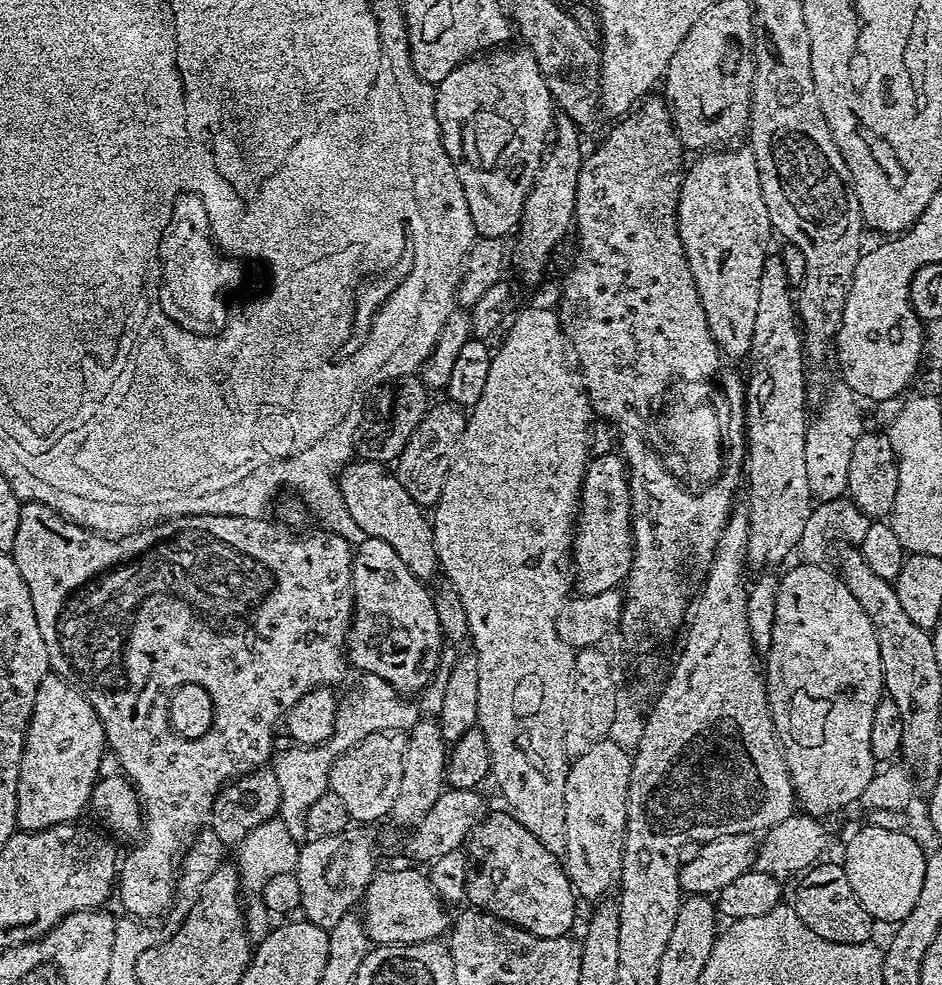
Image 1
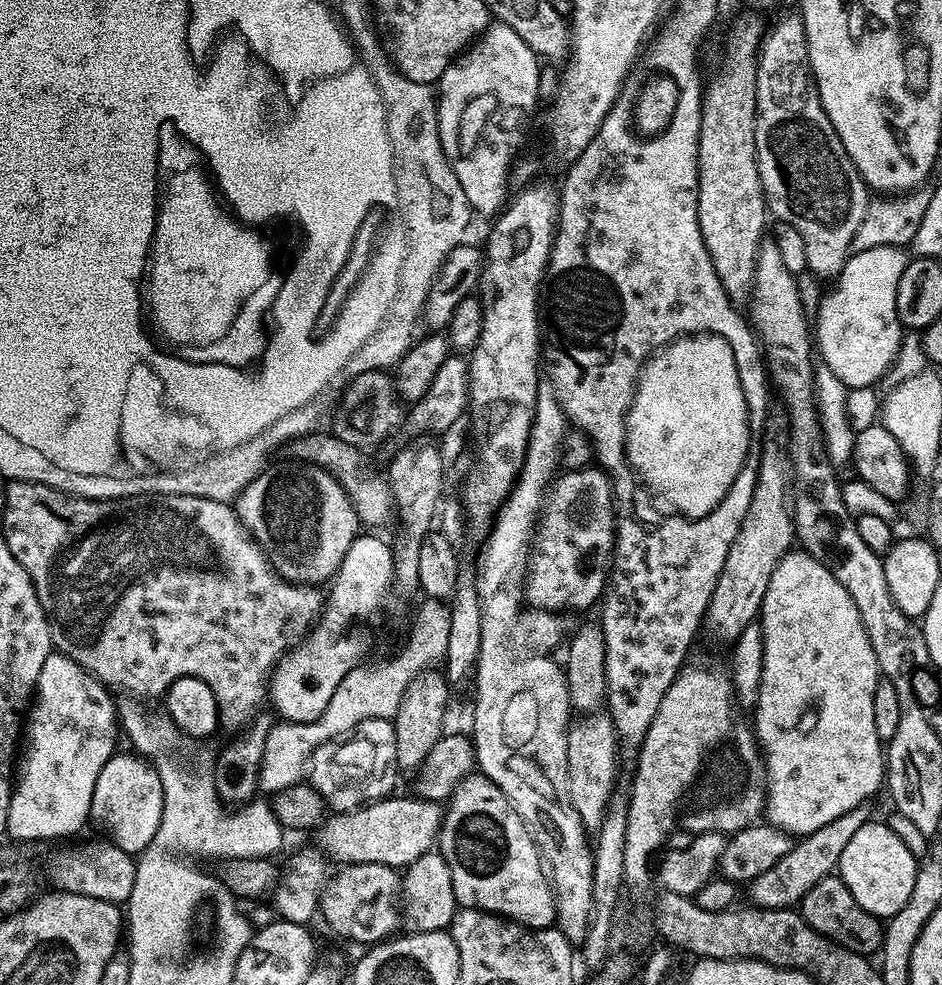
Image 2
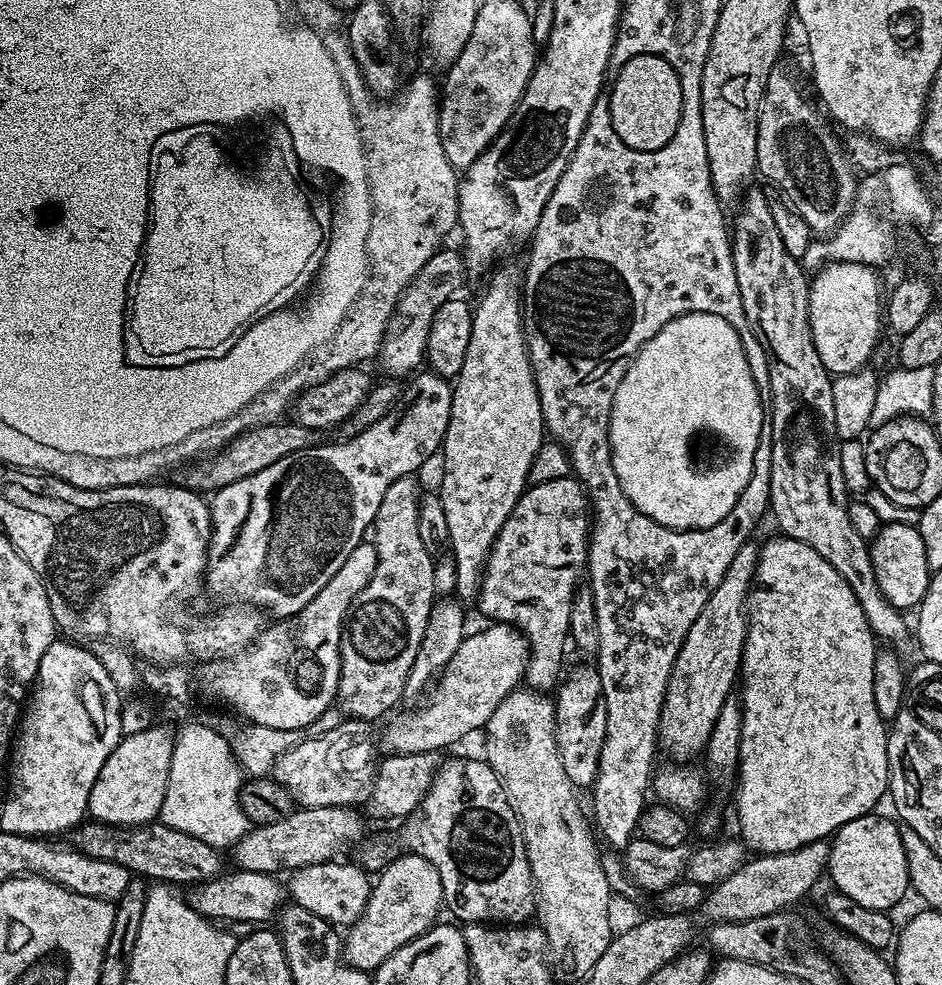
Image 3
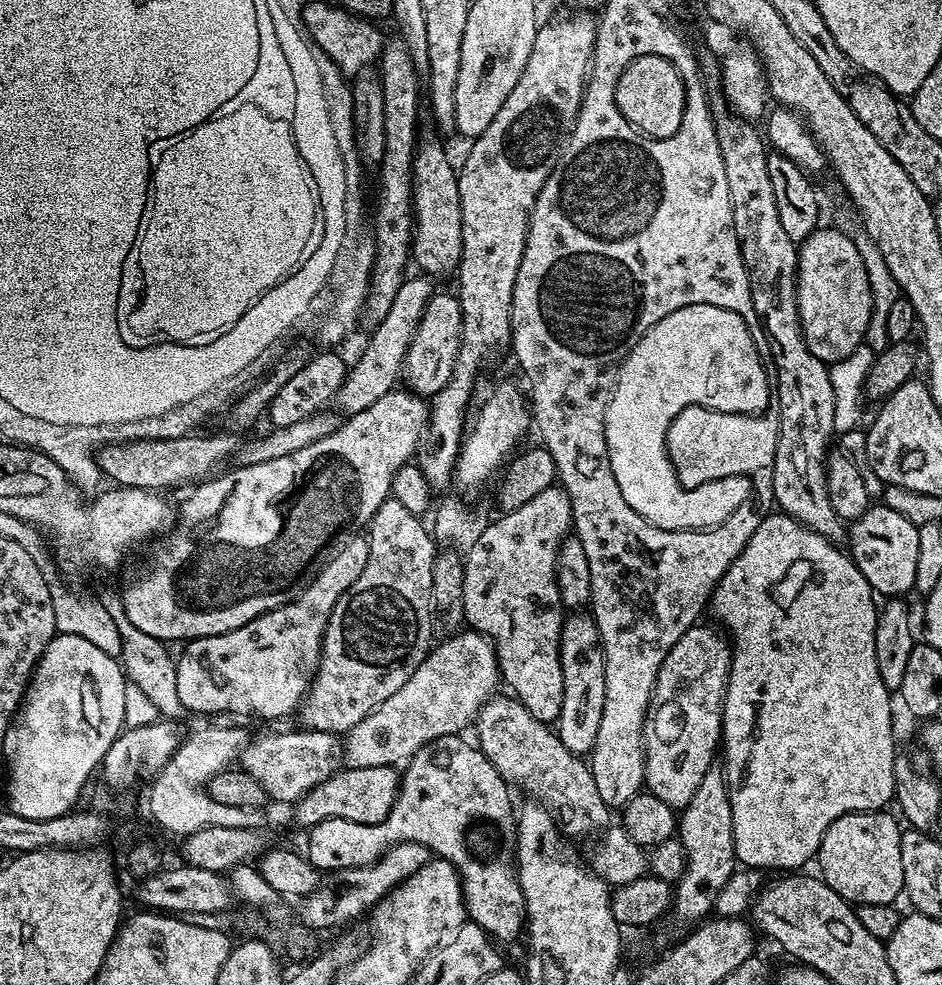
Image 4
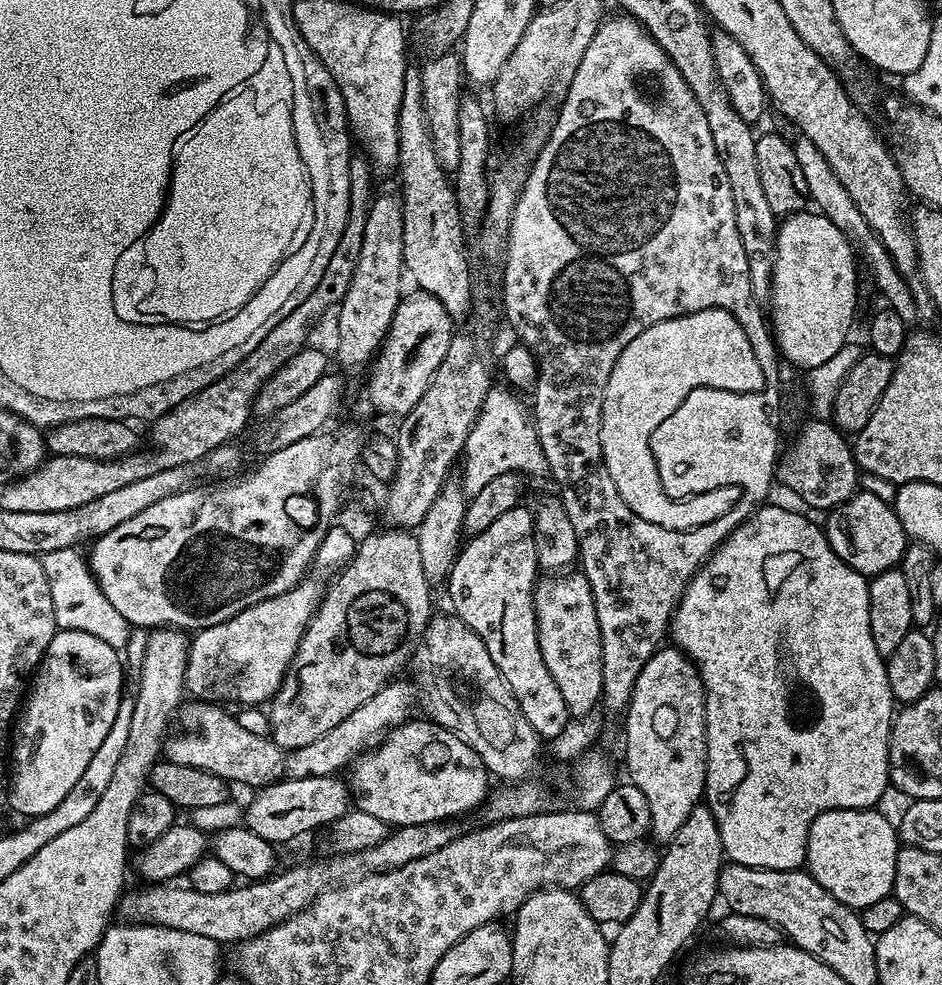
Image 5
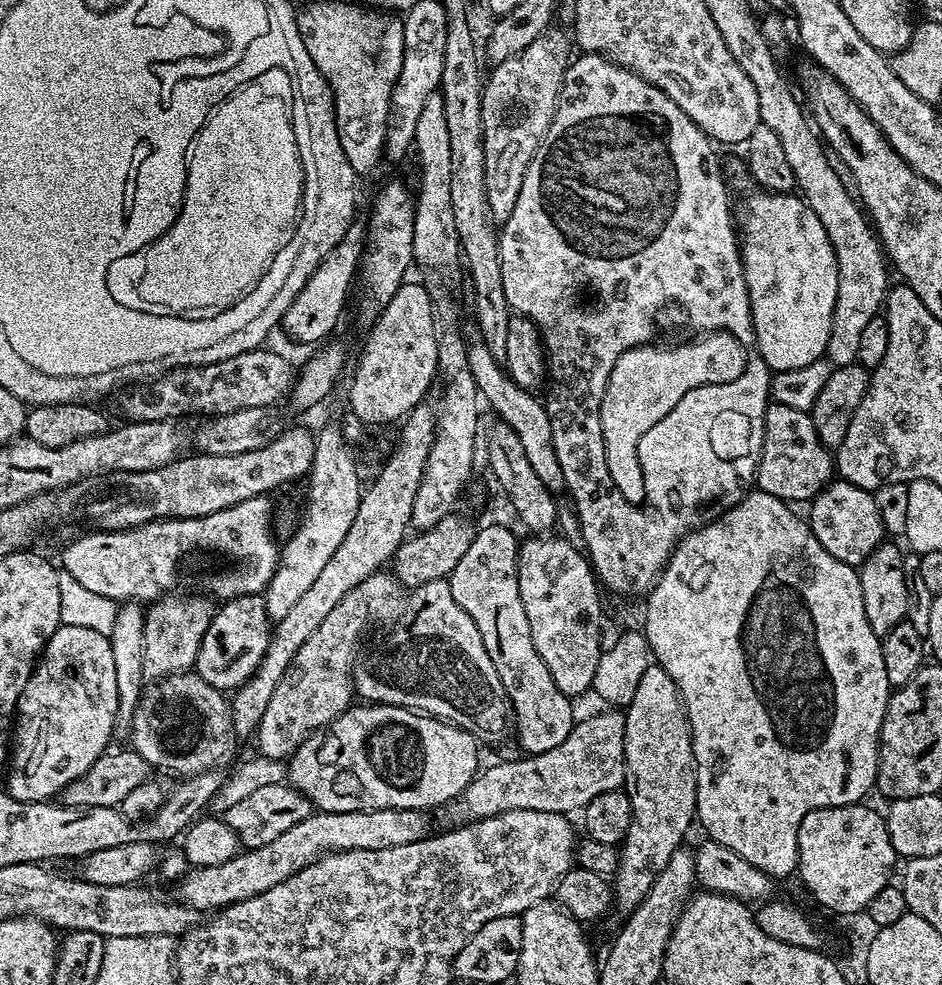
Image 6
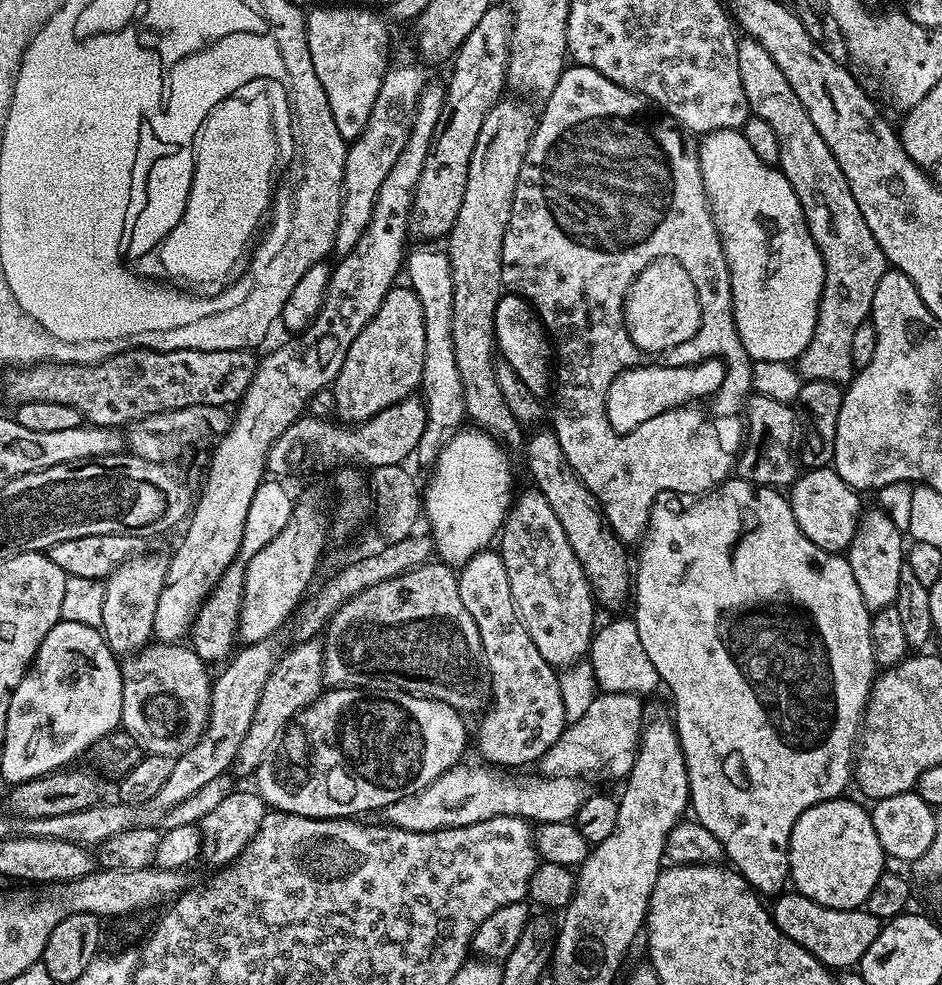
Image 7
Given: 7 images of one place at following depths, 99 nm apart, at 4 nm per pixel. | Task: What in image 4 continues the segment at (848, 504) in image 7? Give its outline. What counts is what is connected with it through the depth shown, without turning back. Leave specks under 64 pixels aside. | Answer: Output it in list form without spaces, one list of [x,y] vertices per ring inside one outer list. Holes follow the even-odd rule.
[[[883,502],[873,503],[846,528],[846,551],[858,570],[868,579],[873,593],[884,598],[900,598],[916,586],[918,566],[918,527],[890,510]]]

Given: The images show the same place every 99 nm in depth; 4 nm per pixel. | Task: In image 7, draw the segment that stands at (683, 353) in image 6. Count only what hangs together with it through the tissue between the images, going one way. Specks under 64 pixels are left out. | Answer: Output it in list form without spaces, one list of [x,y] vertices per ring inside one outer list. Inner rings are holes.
[[[701,360],[695,364],[684,364],[681,368],[669,368],[659,364],[645,364],[642,368],[627,368],[625,372],[619,372],[610,382],[608,387],[608,397],[604,410],[608,415],[608,422],[616,433],[627,434],[642,422],[652,419],[660,413],[661,408],[676,404],[679,400],[685,400],[689,397],[699,395],[704,392],[711,392],[716,385],[722,383],[724,376],[724,365],[709,363],[707,360]]]

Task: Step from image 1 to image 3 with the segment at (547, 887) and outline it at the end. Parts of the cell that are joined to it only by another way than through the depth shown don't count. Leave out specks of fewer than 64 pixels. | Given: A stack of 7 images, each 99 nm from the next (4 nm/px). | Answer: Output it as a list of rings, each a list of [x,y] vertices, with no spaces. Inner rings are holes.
[[[445,759],[436,769],[427,792],[420,799],[420,805],[403,821],[404,844],[408,847],[405,849],[426,858],[436,867],[442,878],[447,911],[452,911],[457,921],[520,926],[533,919],[537,901],[536,883],[532,881],[520,817],[512,808],[498,774],[494,774],[487,759],[479,759]]]

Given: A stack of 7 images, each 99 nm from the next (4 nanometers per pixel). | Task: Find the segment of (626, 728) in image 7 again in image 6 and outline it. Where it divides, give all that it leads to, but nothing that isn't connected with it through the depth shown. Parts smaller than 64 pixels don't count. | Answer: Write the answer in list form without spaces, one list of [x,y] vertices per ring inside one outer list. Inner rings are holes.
[[[604,710],[597,716],[577,719],[566,742],[535,754],[521,755],[521,760],[504,760],[501,764],[492,764],[488,769],[477,771],[476,777],[466,786],[462,795],[451,801],[447,807],[448,824],[461,828],[464,824],[473,824],[486,818],[494,818],[499,812],[510,810],[538,810],[539,812],[559,812],[561,814],[579,813],[598,794],[615,792],[624,784],[624,712]]]

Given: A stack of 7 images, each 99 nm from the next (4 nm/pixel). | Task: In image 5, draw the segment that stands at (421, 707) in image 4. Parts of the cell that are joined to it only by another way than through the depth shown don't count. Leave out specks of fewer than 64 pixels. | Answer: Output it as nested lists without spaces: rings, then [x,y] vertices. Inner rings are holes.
[[[398,678],[386,684],[382,690],[358,706],[353,714],[344,718],[338,726],[328,730],[322,738],[315,739],[307,746],[291,749],[285,755],[285,773],[290,778],[330,776],[339,773],[355,761],[357,756],[371,751],[388,734],[389,730],[407,721],[416,706],[416,690],[413,683]]]

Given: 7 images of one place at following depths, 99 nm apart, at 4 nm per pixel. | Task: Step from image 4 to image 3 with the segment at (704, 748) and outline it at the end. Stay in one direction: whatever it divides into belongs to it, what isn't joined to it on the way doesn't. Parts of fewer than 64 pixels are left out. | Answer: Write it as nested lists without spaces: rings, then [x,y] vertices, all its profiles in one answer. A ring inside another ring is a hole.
[[[744,544],[738,554],[734,554],[734,562],[730,562],[726,578],[718,582],[706,606],[702,606],[702,614],[694,618],[694,626],[690,626],[682,642],[682,650],[678,650],[670,682],[666,686],[658,729],[658,740],[663,745],[663,751],[665,748],[670,755],[680,759],[677,761],[684,762],[687,756],[699,757],[703,753],[710,730],[714,730],[714,722],[718,722],[723,703],[728,696],[733,695],[740,674],[744,643],[748,637],[748,593],[752,591],[760,557],[760,548],[754,544]]]

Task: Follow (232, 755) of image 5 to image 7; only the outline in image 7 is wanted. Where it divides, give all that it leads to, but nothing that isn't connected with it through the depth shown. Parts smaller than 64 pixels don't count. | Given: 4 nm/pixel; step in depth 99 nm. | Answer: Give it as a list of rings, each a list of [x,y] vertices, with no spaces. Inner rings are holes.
[[[149,643],[123,665],[122,710],[123,731],[136,739],[149,756],[179,758],[190,750],[208,726],[212,706],[212,681],[209,665],[191,646],[183,643]]]

